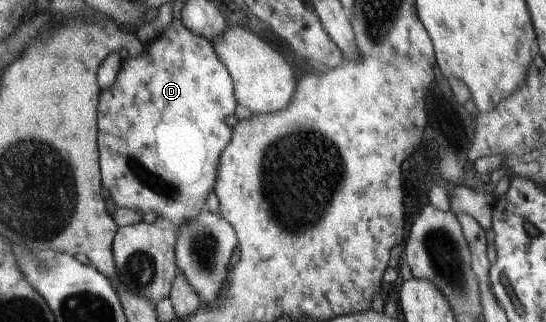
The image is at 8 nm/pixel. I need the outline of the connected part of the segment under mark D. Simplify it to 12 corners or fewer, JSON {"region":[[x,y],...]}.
{"region":[[173,20],[98,100],[102,184],[180,227],[238,106]]}

